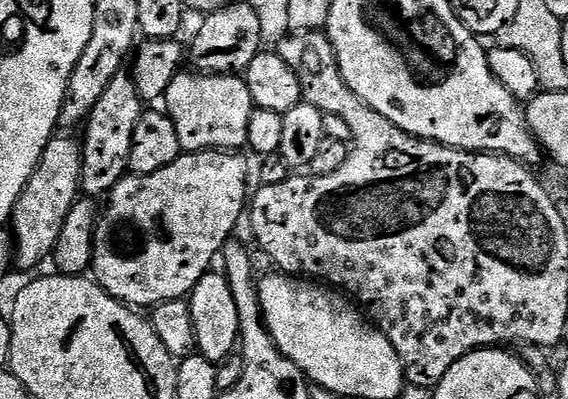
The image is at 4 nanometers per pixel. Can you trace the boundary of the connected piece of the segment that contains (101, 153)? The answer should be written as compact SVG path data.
M127 69L119 70L110 80L106 92L88 117L82 133L82 176L80 189L89 199L100 200L111 194L112 190L129 173L130 140L134 136L134 127L144 114L145 103L140 101L136 82Z

